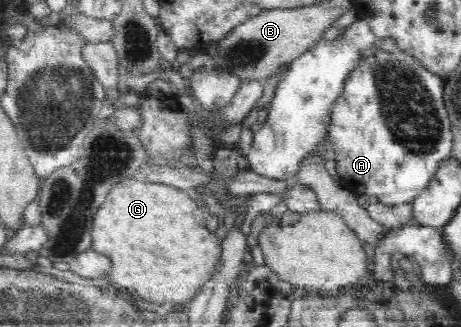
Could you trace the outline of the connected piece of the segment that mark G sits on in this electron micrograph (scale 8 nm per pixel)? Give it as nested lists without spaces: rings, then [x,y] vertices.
[[[130,177],[113,186],[104,204],[94,214],[90,249],[110,258],[112,266],[106,275],[117,289],[132,288],[143,300],[165,307],[188,304],[194,294],[211,280],[221,260],[221,242],[216,233],[206,227],[204,217],[186,190]]]

